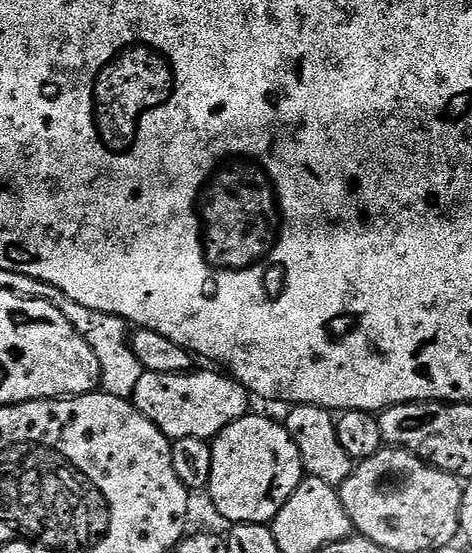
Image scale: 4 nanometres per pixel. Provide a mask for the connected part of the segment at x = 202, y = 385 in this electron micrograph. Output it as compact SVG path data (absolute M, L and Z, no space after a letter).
M144 371L137 383L137 391L133 398L135 409L141 411L141 415L145 415L145 419L152 421L171 441L189 439L190 437L214 439L220 431L229 427L229 423L248 416L247 400L249 400L249 394L240 381L223 371L215 371L219 373L195 372L149 373Z

